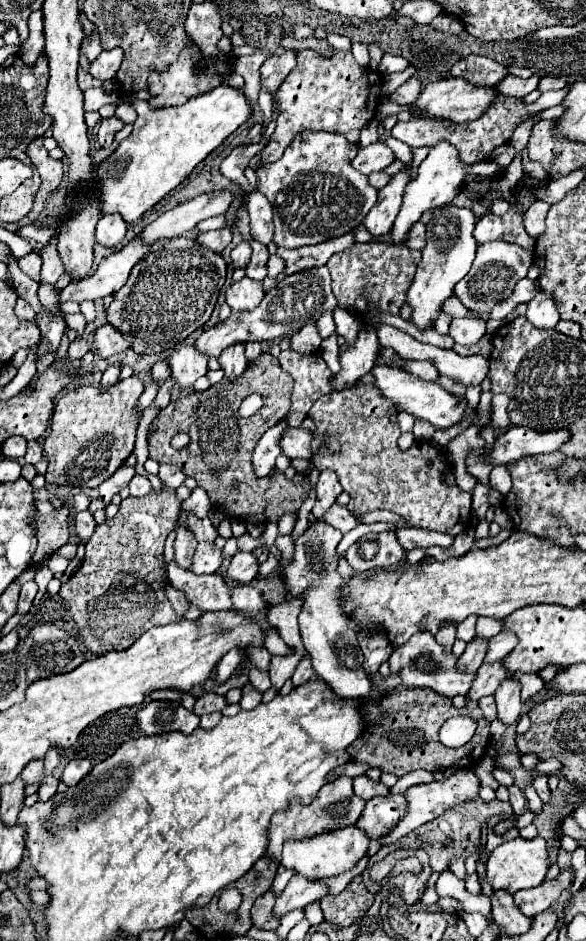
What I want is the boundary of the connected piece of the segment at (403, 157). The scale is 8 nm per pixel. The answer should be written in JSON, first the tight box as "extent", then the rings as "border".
{"extent":[385,136,413,164],"border":[[[389,136],[389,138],[385,140],[385,144],[393,150],[393,154],[395,154],[397,160],[401,160],[403,164],[411,164],[411,160],[413,160],[413,150],[411,150],[409,146],[405,146],[403,142],[395,140],[393,136]]]}

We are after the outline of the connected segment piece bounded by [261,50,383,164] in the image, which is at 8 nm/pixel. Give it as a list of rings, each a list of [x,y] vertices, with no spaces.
[[[303,50],[297,56],[295,70],[285,78],[277,90],[279,118],[273,136],[261,152],[261,164],[275,162],[283,156],[285,148],[303,130],[323,130],[343,134],[349,142],[359,142],[361,128],[375,118],[381,98],[383,76],[359,66],[351,52],[335,50],[335,56],[323,58],[319,52]]]

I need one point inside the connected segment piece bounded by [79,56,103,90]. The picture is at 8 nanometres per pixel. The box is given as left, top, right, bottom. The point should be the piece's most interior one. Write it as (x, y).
(86, 80)

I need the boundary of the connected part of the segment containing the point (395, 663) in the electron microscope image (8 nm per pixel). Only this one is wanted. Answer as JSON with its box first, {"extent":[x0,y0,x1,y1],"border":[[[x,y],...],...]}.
{"extent":[389,632,477,698],"border":[[[417,632],[405,644],[401,644],[393,650],[389,664],[391,664],[391,672],[395,672],[403,678],[403,684],[407,684],[411,688],[417,688],[417,686],[419,688],[431,688],[437,694],[453,698],[457,694],[467,696],[473,680],[477,678],[477,674],[467,674],[463,670],[457,670],[457,660],[459,658],[453,652],[445,652],[443,646],[435,644],[433,634]]]}

